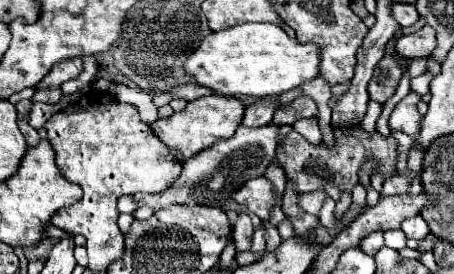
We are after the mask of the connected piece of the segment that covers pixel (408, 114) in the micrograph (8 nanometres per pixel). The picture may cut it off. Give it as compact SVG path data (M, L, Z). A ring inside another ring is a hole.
M410 92L404 100L400 100L396 104L396 108L390 114L390 130L400 130L404 134L408 134L414 140L414 148L418 148L418 132L420 132L420 124L422 124L422 116L416 110L418 104L418 96L414 92Z

